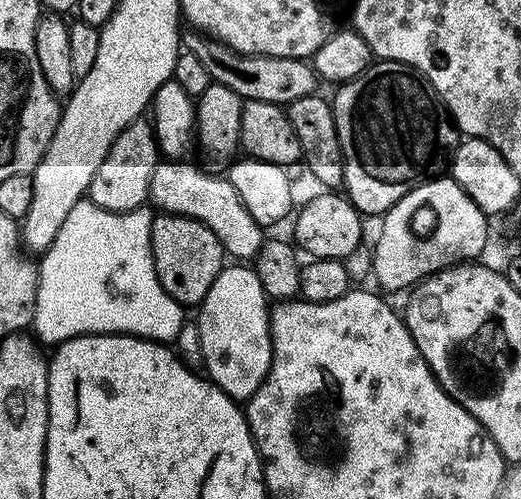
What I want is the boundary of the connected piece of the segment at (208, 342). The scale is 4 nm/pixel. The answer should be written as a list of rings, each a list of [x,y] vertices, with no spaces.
[[[247,263],[228,264],[213,279],[209,295],[197,306],[199,313],[199,349],[203,352],[203,365],[206,376],[221,391],[225,391],[236,403],[246,402],[253,396],[257,387],[267,379],[271,366],[271,310],[269,298],[257,279],[254,268]]]

